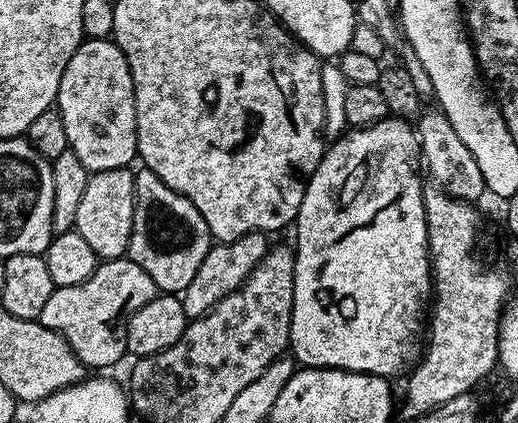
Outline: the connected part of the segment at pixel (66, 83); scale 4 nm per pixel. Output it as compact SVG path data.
M86 39L79 45L78 49L72 55L72 59L68 59L68 67L64 67L64 75L60 75L60 87L58 88L58 99L56 102L56 108L60 119L64 119L64 135L68 135L68 147L76 155L76 159L80 159L80 163L84 165L86 169L89 169L91 173L99 173L100 171L112 171L113 169L125 169L131 163L130 160L135 160L138 157L138 128L136 127L136 99L134 98L134 84L132 83L132 71L128 67L128 59L124 59L124 51L120 51L120 47L115 45L113 40L110 39Z

